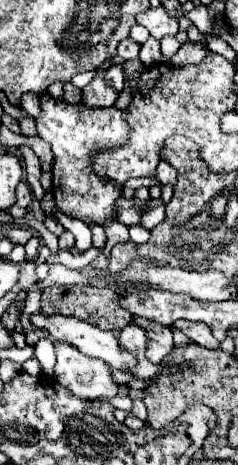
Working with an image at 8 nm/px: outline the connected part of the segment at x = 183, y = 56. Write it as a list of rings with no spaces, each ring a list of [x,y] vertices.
[[[186,41],[182,43],[182,47],[174,53],[174,63],[172,65],[188,65],[188,63],[196,63],[200,61],[202,55],[206,55],[208,49],[200,43],[194,43],[194,41]]]

